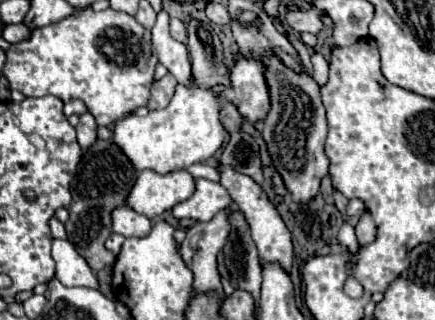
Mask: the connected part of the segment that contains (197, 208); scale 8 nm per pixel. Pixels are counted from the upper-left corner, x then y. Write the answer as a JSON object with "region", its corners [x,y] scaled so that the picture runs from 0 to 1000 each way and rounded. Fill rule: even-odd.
{"region":[[[471,556],[448,563],[448,606],[398,650],[402,681],[444,681],[453,694],[485,688],[503,656],[531,638],[526,600],[503,575]]]}

